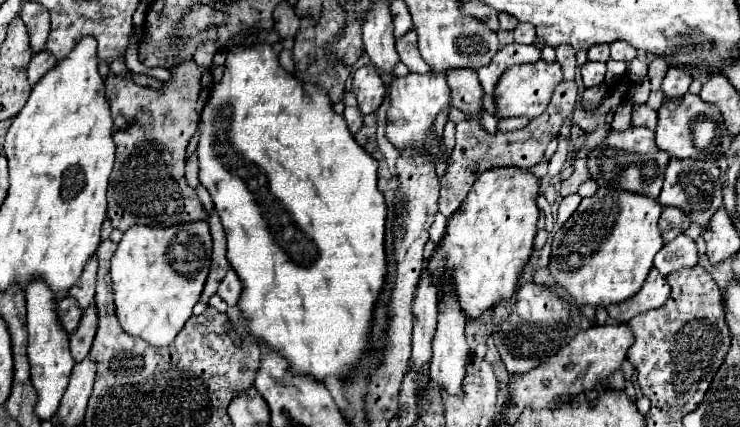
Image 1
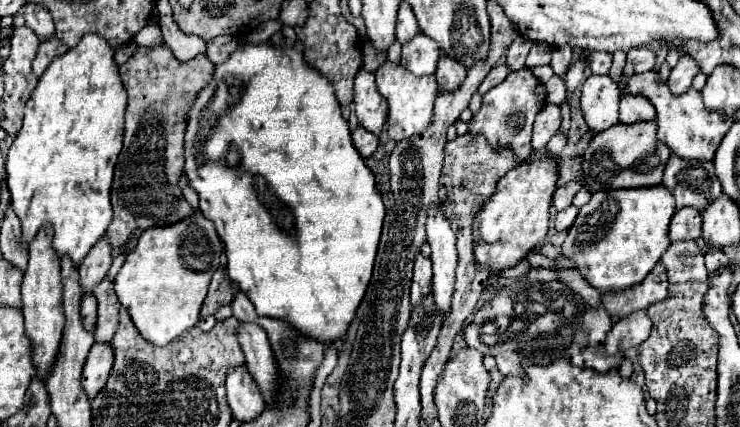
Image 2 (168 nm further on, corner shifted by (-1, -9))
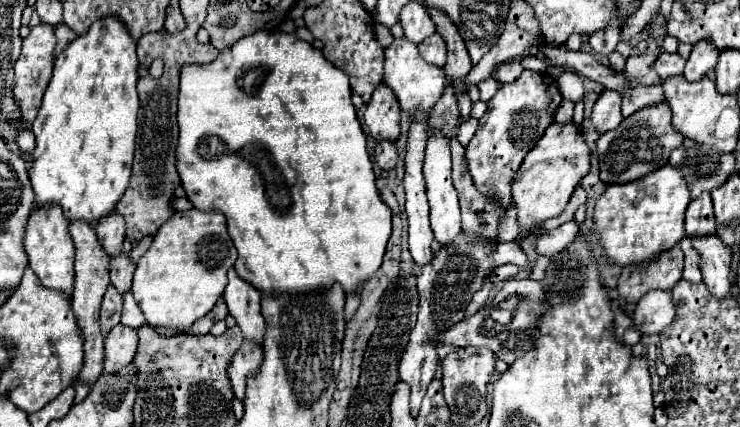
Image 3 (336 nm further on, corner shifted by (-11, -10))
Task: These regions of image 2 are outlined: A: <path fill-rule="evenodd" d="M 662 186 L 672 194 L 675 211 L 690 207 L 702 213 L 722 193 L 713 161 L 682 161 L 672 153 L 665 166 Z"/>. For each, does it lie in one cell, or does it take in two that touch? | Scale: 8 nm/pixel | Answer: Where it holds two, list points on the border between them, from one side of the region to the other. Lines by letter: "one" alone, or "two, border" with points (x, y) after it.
A: one

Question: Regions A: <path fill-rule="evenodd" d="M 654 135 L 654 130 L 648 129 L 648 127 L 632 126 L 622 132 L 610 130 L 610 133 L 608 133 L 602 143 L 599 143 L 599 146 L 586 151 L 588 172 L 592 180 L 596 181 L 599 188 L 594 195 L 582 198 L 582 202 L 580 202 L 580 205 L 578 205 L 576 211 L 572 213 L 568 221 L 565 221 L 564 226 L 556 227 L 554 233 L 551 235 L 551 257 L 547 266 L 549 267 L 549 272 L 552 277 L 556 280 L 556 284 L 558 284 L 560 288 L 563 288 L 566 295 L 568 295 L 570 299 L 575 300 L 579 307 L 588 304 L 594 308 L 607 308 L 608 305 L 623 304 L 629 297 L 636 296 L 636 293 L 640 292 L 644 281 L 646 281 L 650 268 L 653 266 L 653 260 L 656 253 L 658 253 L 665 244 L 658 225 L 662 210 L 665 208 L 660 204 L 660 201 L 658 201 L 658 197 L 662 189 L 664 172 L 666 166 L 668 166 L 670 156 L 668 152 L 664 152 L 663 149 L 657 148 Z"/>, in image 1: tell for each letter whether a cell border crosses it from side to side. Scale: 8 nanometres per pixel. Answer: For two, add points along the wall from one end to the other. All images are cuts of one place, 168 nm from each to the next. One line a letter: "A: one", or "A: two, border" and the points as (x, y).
A: two, border (599, 186), (620, 188), (657, 199)

